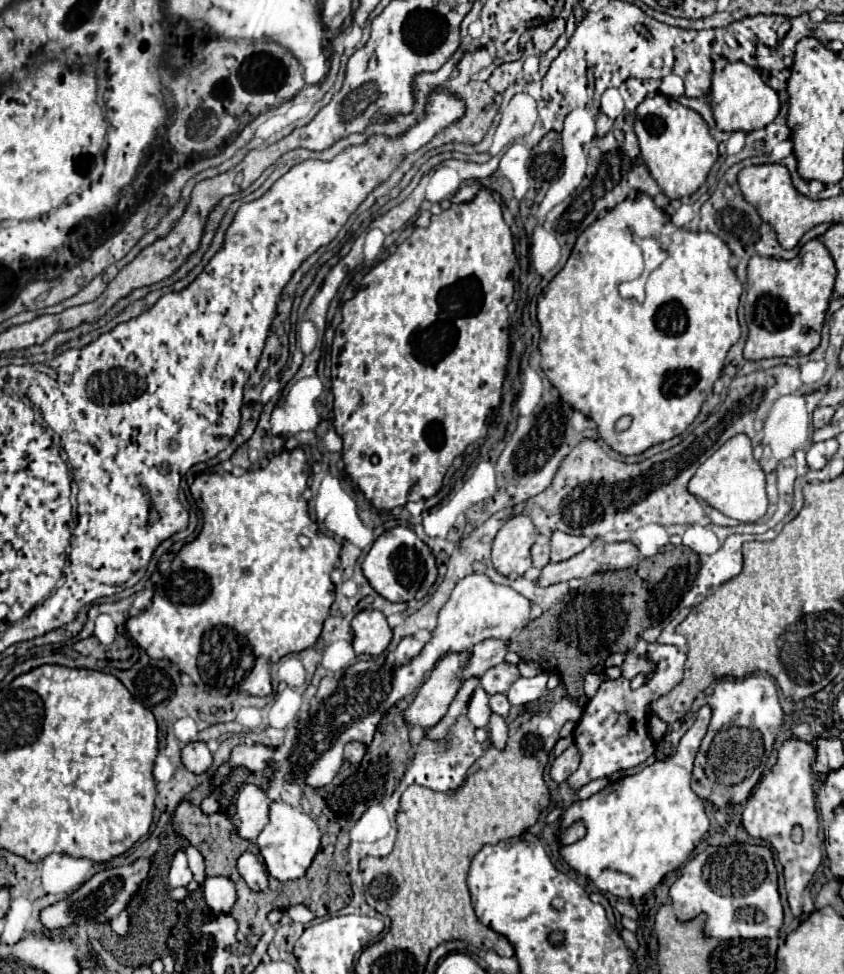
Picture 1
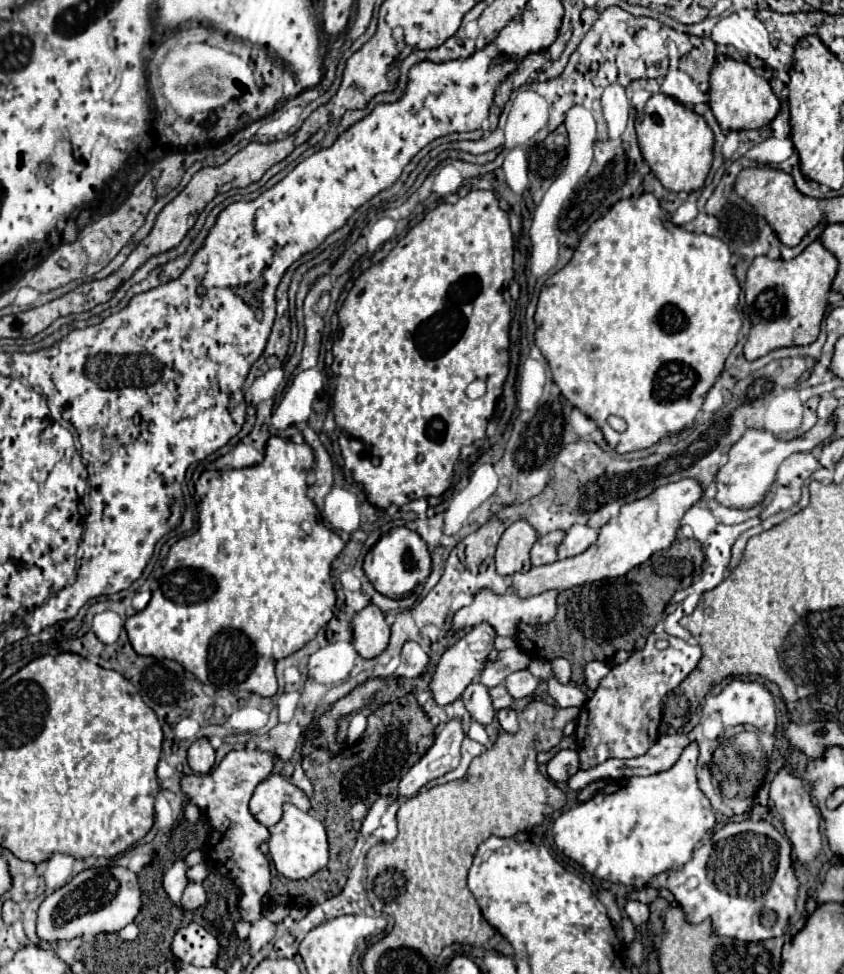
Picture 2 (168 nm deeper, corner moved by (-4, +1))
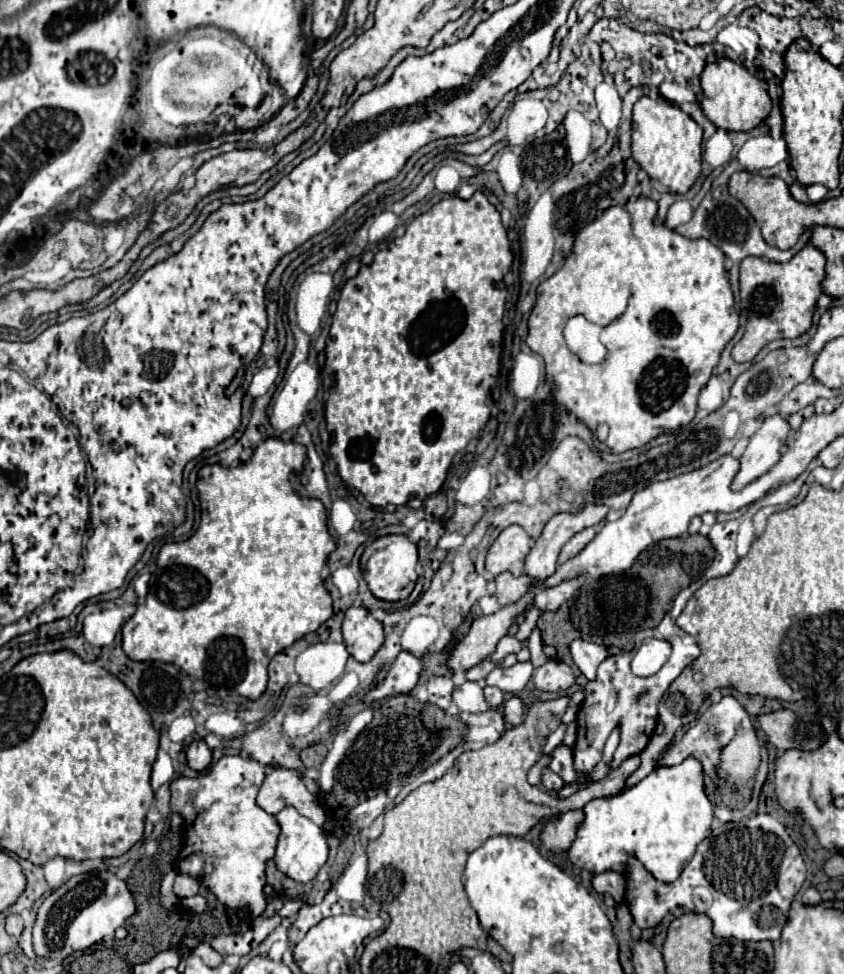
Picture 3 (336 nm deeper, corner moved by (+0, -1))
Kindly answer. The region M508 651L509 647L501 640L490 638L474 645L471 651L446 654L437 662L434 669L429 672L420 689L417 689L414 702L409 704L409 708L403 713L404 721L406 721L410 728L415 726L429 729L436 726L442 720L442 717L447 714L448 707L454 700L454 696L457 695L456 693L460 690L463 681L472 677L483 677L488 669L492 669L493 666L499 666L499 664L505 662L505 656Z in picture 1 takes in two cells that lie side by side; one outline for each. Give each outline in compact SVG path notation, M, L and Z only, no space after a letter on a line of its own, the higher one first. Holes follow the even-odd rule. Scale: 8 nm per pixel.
M490 638L474 645L471 648L471 655L469 655L468 667L465 667L462 671L461 681L472 677L483 677L488 669L505 662L505 656L508 651L509 647L501 640L495 640L495 638Z
M471 651L452 652L446 654L437 662L434 669L427 675L425 682L421 684L420 689L417 689L414 702L409 704L409 708L403 713L404 721L410 728L414 726L422 729L432 728L447 714L450 703L454 700L454 696L457 695L456 693L463 684L461 675L465 667L468 667L469 655L471 655Z

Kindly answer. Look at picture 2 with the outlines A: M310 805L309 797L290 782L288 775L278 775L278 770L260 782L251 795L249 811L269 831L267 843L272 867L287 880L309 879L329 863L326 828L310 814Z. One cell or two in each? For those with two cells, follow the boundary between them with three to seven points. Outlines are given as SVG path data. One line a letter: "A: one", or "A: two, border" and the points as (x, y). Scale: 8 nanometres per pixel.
A: two, border (308, 812), (286, 802), (282, 806), (281, 817), (268, 828)

